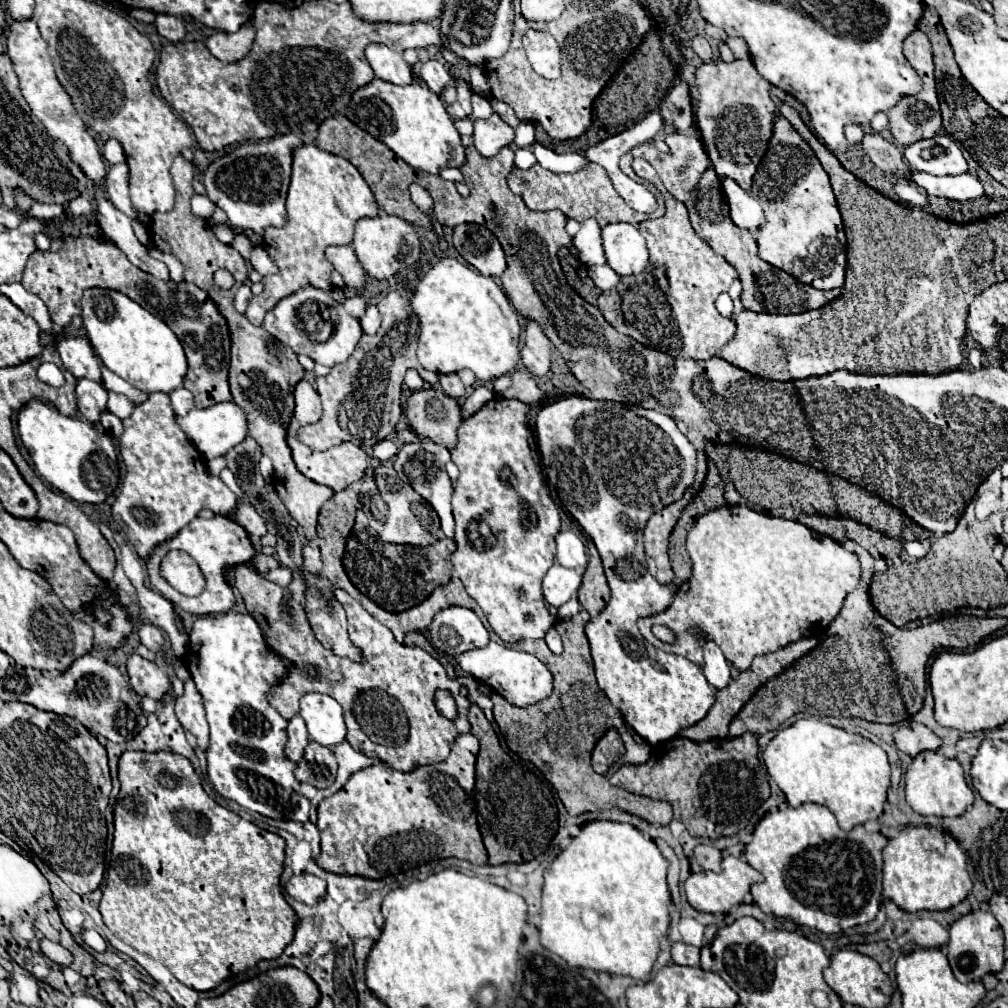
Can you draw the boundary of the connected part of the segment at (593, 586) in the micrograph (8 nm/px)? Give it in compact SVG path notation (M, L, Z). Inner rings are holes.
M592 542L588 544L588 558L590 558L590 562L584 572L582 586L578 590L578 600L588 610L588 614L592 618L596 618L606 608L606 604L610 600L610 586L604 576L600 554Z

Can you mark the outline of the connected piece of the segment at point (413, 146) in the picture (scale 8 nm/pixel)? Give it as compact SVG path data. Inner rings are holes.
M374 78L364 88L352 94L352 100L344 114L370 132L374 138L382 140L396 156L408 162L412 168L420 168L430 174L440 174L440 170L458 164L464 164L466 154L454 122L442 104L440 96L434 94L428 86L414 82L408 86L396 86Z

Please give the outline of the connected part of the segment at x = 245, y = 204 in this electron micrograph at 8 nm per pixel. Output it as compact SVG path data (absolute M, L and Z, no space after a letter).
M288 134L274 136L266 142L244 142L232 152L226 152L204 172L202 182L208 198L228 214L232 226L252 228L256 234L262 234L268 226L284 226L288 222L286 190L290 184L292 150L300 144L300 138Z

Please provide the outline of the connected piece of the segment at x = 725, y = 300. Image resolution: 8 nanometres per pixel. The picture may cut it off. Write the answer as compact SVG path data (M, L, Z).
M727 293L720 294L718 302L716 299L716 308L717 304L718 304L718 312L720 312L722 316L732 316L733 302L732 298L730 298L730 296L728 296Z

